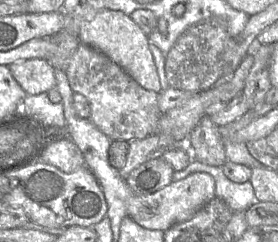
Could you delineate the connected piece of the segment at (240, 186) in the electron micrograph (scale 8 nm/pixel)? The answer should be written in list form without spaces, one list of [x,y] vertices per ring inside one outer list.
[[[192,160],[185,169],[174,172],[172,182],[182,180],[194,173],[209,174],[215,181],[216,197],[224,200],[233,212],[246,211],[259,201],[250,181],[233,182],[225,176],[221,167],[209,166],[197,160]]]

